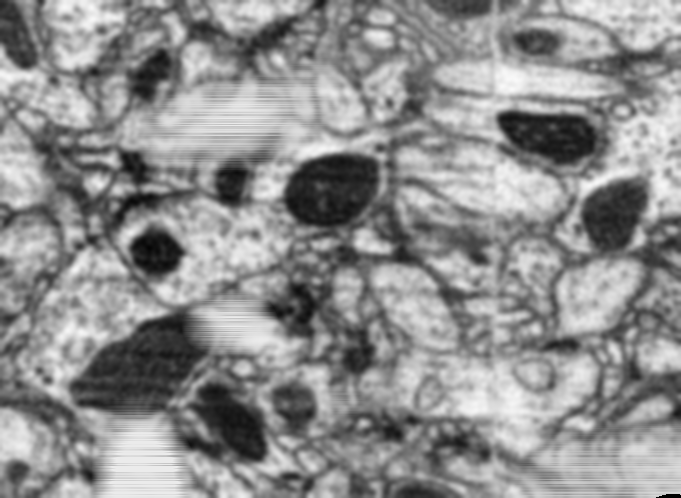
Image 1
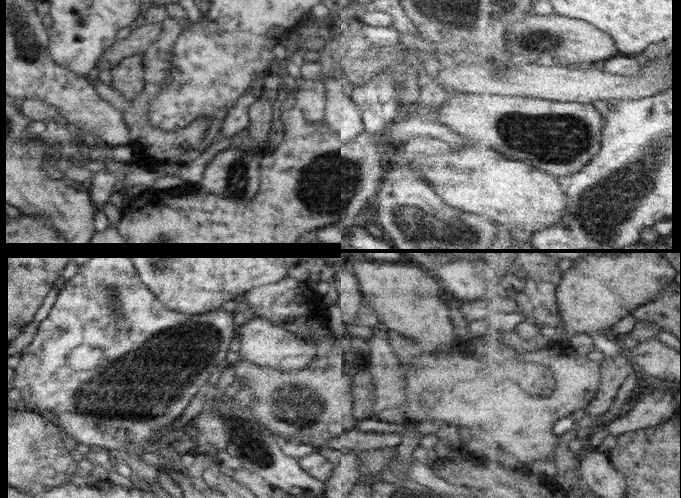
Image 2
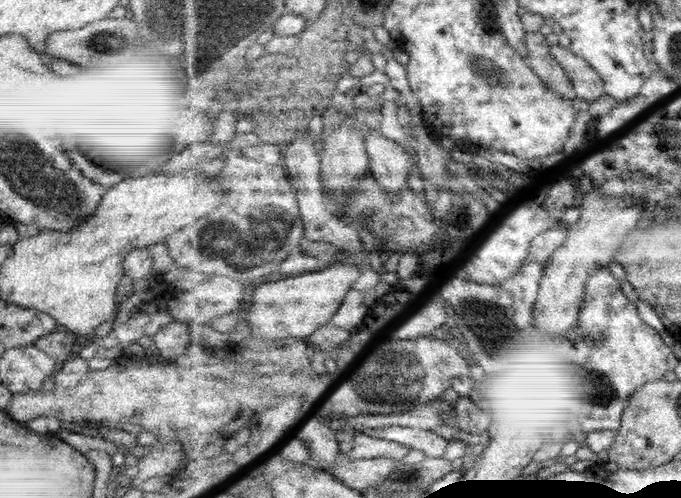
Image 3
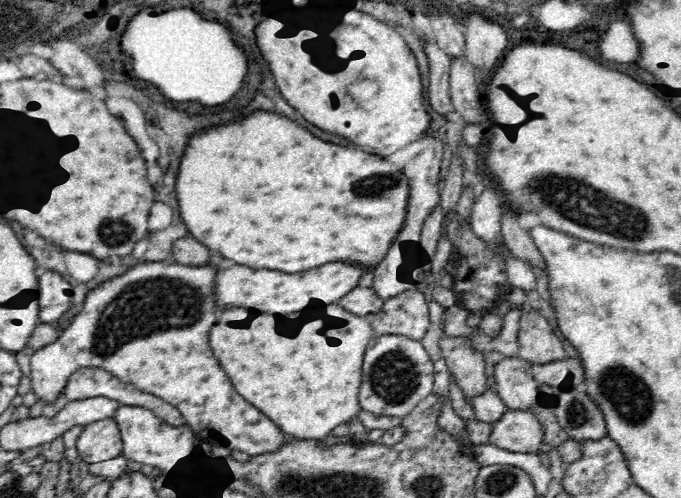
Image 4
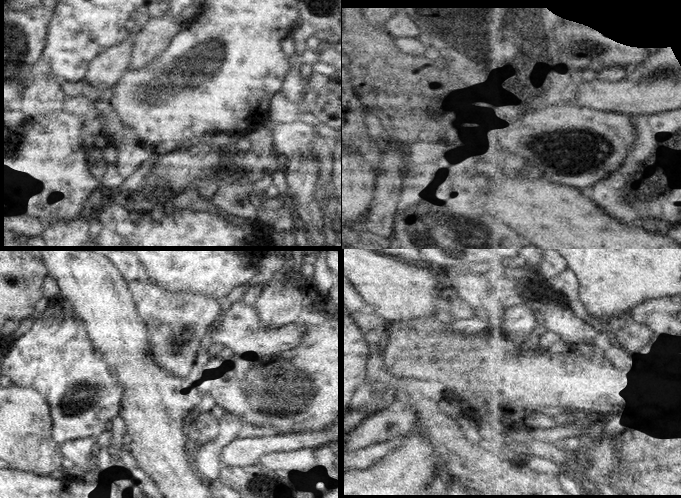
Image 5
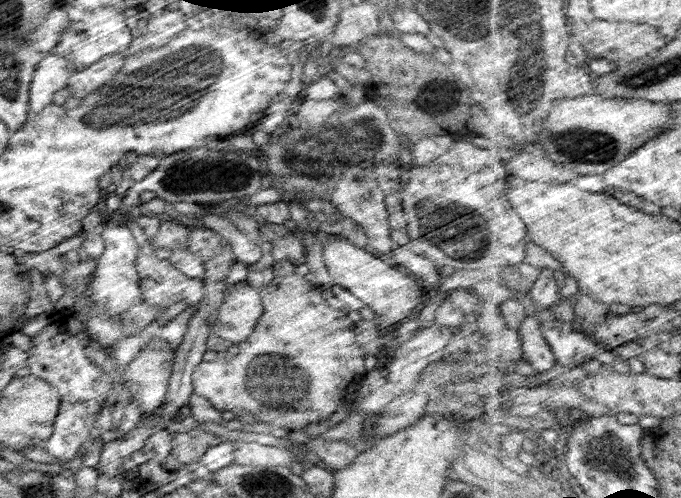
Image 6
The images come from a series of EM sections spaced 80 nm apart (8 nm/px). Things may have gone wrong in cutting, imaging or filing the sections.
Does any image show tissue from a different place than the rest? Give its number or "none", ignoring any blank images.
4

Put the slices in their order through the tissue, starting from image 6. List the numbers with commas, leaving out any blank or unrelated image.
6, 5, 3, 2, 1

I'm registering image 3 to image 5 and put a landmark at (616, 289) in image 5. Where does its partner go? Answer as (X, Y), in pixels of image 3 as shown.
(73, 299)

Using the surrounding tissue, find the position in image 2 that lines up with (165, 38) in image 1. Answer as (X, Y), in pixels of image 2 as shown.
(170, 31)

